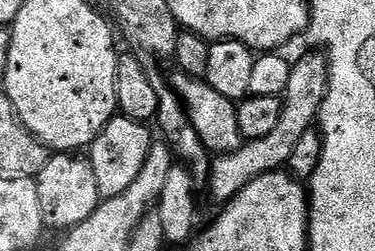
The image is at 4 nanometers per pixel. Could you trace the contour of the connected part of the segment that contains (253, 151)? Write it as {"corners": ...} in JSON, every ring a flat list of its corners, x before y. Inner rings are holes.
{"corners":[[305,54,298,62,291,65,291,80,287,80,287,88,281,98,283,112,279,112,277,126,268,136,260,140,242,141,239,148,226,154,218,154,209,163,209,198,218,204,230,202,251,180,264,174,272,174,288,167,291,152,295,143,303,137,303,132,314,129,321,113,321,104,325,99,325,89,329,86,329,63,326,55]]}

